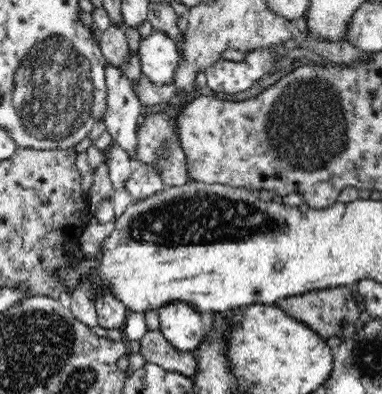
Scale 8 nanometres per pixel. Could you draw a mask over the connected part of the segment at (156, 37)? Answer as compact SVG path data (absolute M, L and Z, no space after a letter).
M153 30L152 34L141 40L139 58L142 74L155 86L173 83L175 70L181 60L181 52L172 38L164 32Z

